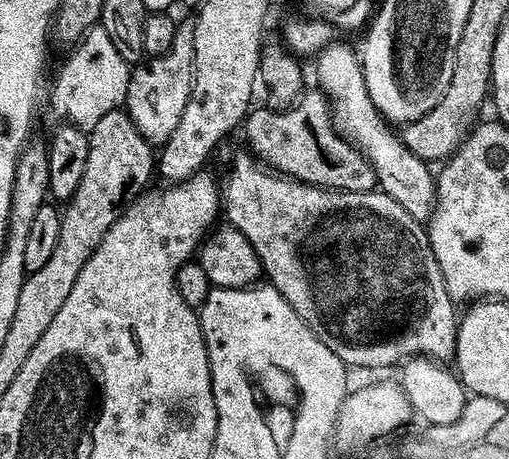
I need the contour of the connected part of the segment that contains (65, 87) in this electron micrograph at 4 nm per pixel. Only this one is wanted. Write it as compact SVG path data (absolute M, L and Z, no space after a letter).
M100 24L92 26L85 34L84 38L68 51L69 59L61 66L61 71L57 74L57 83L53 86L53 102L57 105L57 110L61 114L66 114L68 121L86 132L95 128L107 112L122 109L127 96L127 84L129 83L130 63L119 56L119 51L115 49L115 44L111 44L111 36Z

